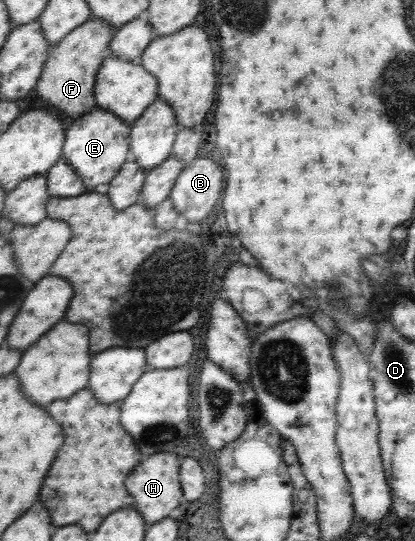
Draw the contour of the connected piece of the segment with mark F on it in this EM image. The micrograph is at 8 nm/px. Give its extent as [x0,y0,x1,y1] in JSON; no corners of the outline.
[34,17,114,119]

